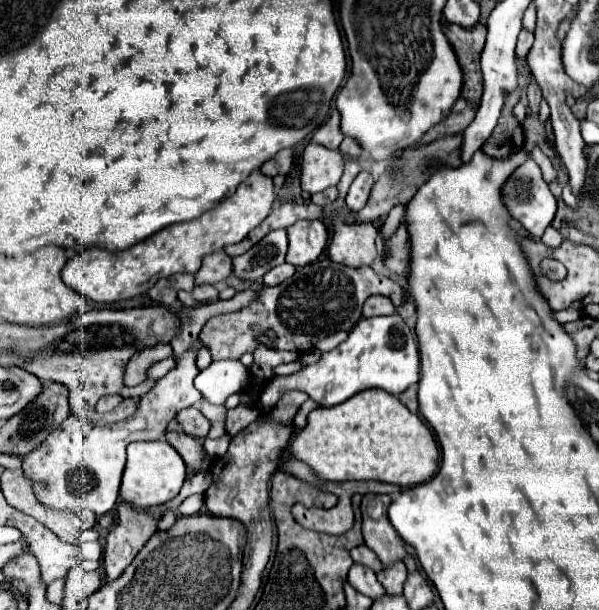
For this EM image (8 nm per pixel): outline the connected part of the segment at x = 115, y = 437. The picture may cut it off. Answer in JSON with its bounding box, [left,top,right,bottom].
[22,343,202,517]

